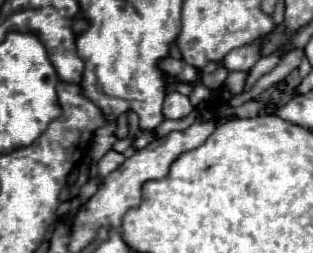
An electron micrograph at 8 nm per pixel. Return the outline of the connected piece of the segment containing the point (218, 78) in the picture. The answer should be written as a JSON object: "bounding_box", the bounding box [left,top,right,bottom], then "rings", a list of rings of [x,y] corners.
{"bounding_box":[202,61,228,89],"rings":[[[220,61],[220,63],[218,63],[218,69],[216,69],[214,73],[208,73],[208,75],[202,77],[202,83],[204,83],[206,87],[210,87],[210,89],[216,89],[216,87],[220,87],[220,85],[224,83],[226,75],[228,75],[228,69],[226,69],[224,63]]]}

